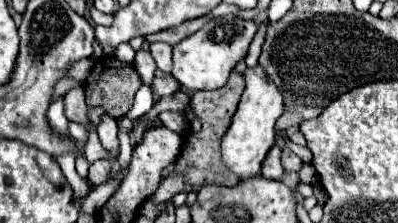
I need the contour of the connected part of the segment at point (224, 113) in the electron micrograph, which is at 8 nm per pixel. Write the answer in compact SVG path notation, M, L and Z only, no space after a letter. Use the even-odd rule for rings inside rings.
M233 72L223 88L211 90L211 92L195 92L191 96L191 110L201 120L201 130L193 132L191 126L189 126L183 132L183 134L187 134L183 138L183 150L181 150L181 154L179 154L179 158L175 162L175 170L171 172L171 176L165 178L159 184L157 192L153 194L155 202L167 202L177 192L197 192L203 184L215 184L215 174L217 174L217 184L221 184L221 186L235 186L241 180L221 160L221 138L225 136L227 128L231 126L231 118L233 118L233 114L237 110L237 104L241 100L243 90L245 90L243 76Z

